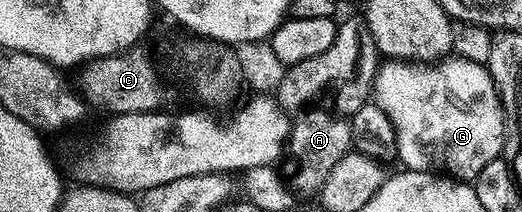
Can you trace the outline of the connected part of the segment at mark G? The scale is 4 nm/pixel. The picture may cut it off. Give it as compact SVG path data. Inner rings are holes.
M450 57L437 65L413 65L408 61L384 61L379 64L374 80L374 99L379 103L382 110L388 114L390 121L396 130L396 155L401 159L403 166L409 171L431 171L433 173L443 173L445 176L461 181L472 181L490 161L501 158L504 149L504 114L500 108L500 98L496 92L496 86L492 80L492 75L488 72L487 66L483 63L466 61Z

